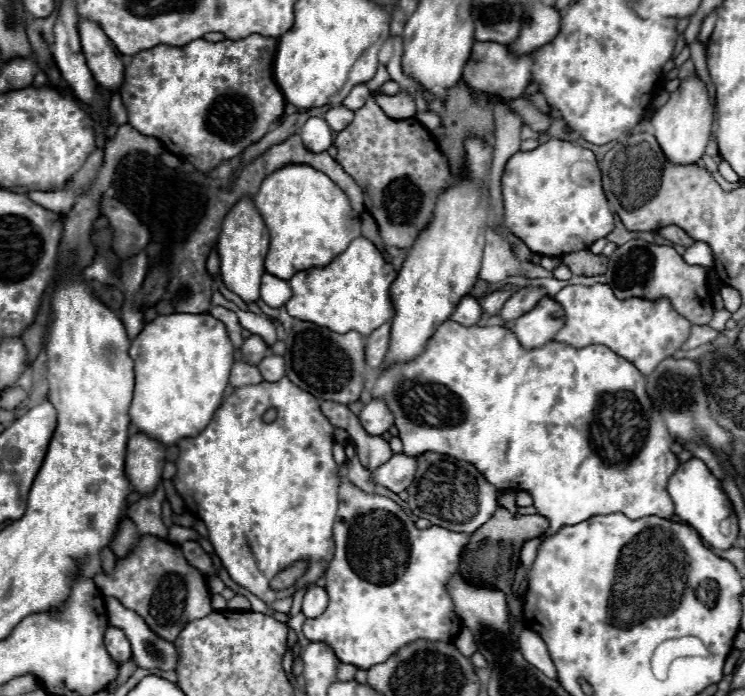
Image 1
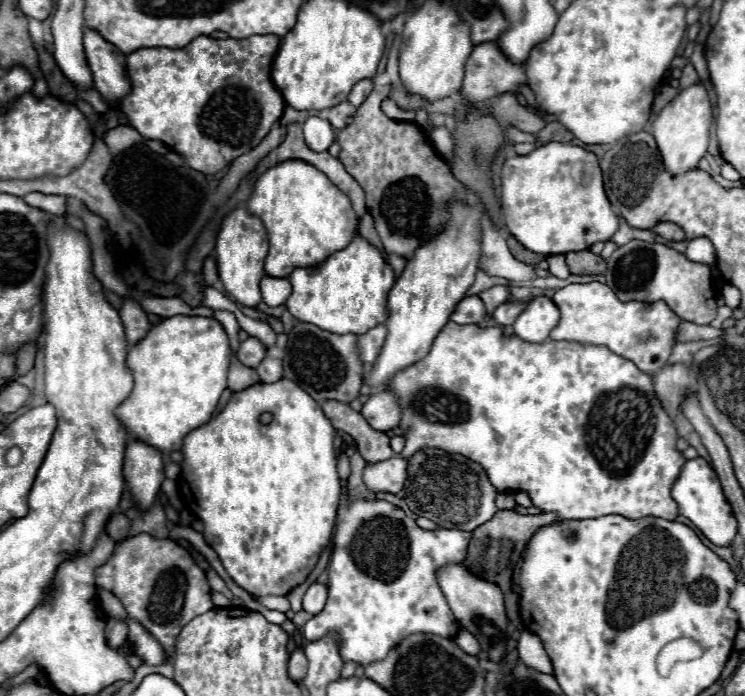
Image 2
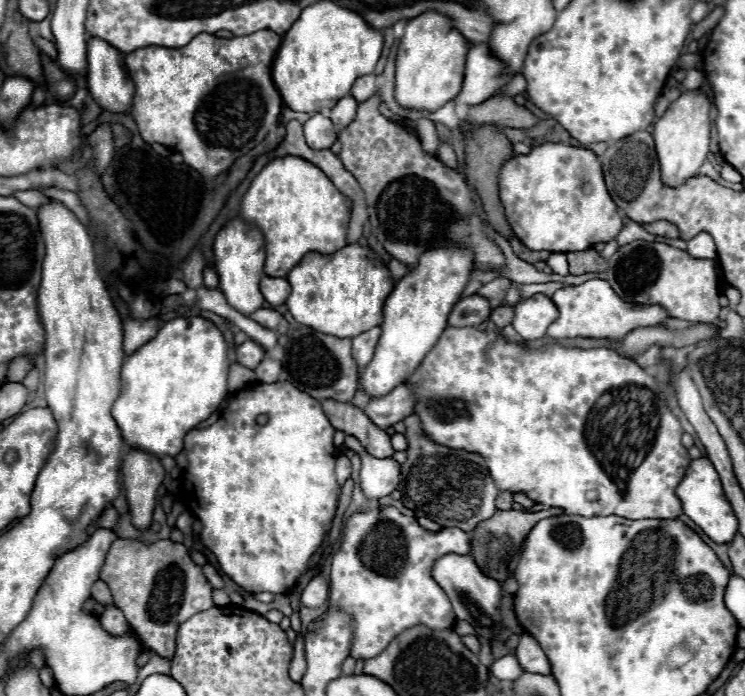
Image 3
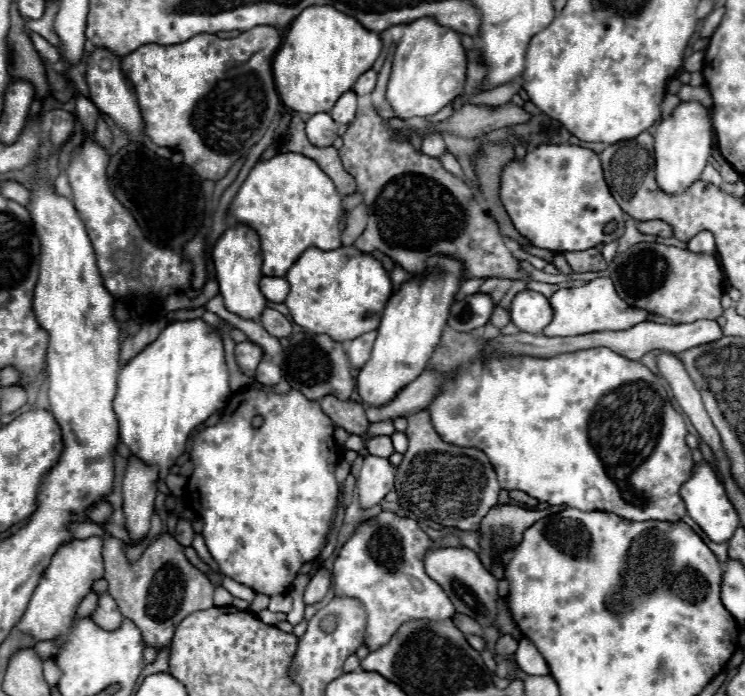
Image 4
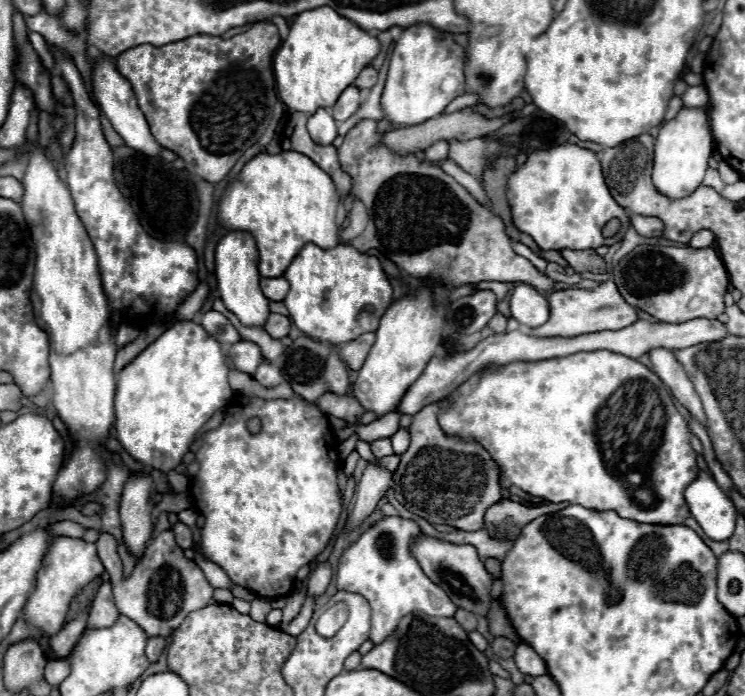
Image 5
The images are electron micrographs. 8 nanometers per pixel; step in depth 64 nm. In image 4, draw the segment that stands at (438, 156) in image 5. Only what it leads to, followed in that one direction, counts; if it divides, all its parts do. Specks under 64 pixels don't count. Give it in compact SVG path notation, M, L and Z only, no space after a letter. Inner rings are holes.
M434 132L426 134L422 140L422 152L432 158L438 158L440 154L444 154L446 146L444 146L444 140L440 138L440 134L434 134Z

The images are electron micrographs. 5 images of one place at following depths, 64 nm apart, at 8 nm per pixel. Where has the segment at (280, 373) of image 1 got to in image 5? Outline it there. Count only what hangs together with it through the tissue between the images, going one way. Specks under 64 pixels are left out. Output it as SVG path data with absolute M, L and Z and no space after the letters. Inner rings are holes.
M262 362L262 364L258 366L254 378L256 378L262 386L268 386L268 388L274 388L274 386L278 386L278 384L282 382L280 370L278 370L274 364L270 364L270 362Z

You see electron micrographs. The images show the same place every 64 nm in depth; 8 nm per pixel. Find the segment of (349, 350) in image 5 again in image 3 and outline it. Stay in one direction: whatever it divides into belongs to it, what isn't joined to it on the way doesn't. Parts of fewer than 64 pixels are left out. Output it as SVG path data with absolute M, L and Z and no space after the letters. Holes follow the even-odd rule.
M376 326L376 328L360 334L360 336L354 336L354 340L352 340L352 352L354 352L354 358L356 358L356 362L358 362L360 368L364 368L372 360L376 344L380 340L380 334L382 334L382 330L380 330L380 326Z

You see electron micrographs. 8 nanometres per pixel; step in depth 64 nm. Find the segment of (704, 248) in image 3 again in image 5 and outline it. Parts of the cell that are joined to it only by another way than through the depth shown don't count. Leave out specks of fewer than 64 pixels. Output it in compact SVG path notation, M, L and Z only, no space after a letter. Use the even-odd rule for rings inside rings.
M700 230L692 236L692 240L688 242L690 248L710 248L714 244L714 234L710 230Z

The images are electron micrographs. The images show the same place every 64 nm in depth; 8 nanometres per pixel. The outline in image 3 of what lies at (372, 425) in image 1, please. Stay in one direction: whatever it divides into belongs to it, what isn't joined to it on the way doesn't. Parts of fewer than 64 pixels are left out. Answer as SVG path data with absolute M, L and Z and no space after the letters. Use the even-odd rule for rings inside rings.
M396 386L390 394L382 398L372 398L364 408L364 414L382 430L402 422L414 410L414 394L408 386Z

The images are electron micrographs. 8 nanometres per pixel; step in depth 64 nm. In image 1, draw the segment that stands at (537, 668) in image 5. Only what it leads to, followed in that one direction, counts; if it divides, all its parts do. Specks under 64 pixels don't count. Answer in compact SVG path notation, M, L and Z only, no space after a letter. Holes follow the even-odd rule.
M524 630L520 634L520 652L524 654L524 658L534 666L538 668L542 674L546 674L548 678L554 678L556 680L556 668L554 668L554 662L550 660L550 654L546 650L546 644L542 642L542 638L532 632L532 630Z

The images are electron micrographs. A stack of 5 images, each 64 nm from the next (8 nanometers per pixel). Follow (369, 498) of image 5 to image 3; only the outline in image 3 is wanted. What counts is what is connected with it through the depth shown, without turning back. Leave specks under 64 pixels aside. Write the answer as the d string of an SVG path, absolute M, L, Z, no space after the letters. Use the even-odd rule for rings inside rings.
M347 435L345 446L362 456L360 487L368 498L382 498L392 494L400 484L400 464L392 458L372 458L368 456L360 442Z

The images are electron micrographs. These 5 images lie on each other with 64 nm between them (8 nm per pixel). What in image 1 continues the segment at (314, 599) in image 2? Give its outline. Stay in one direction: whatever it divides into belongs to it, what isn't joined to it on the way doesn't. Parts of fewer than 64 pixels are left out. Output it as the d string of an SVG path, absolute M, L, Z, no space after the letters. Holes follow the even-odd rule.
M310 586L304 594L304 602L302 602L302 614L306 616L306 620L318 618L328 606L328 596L326 590L320 586Z

